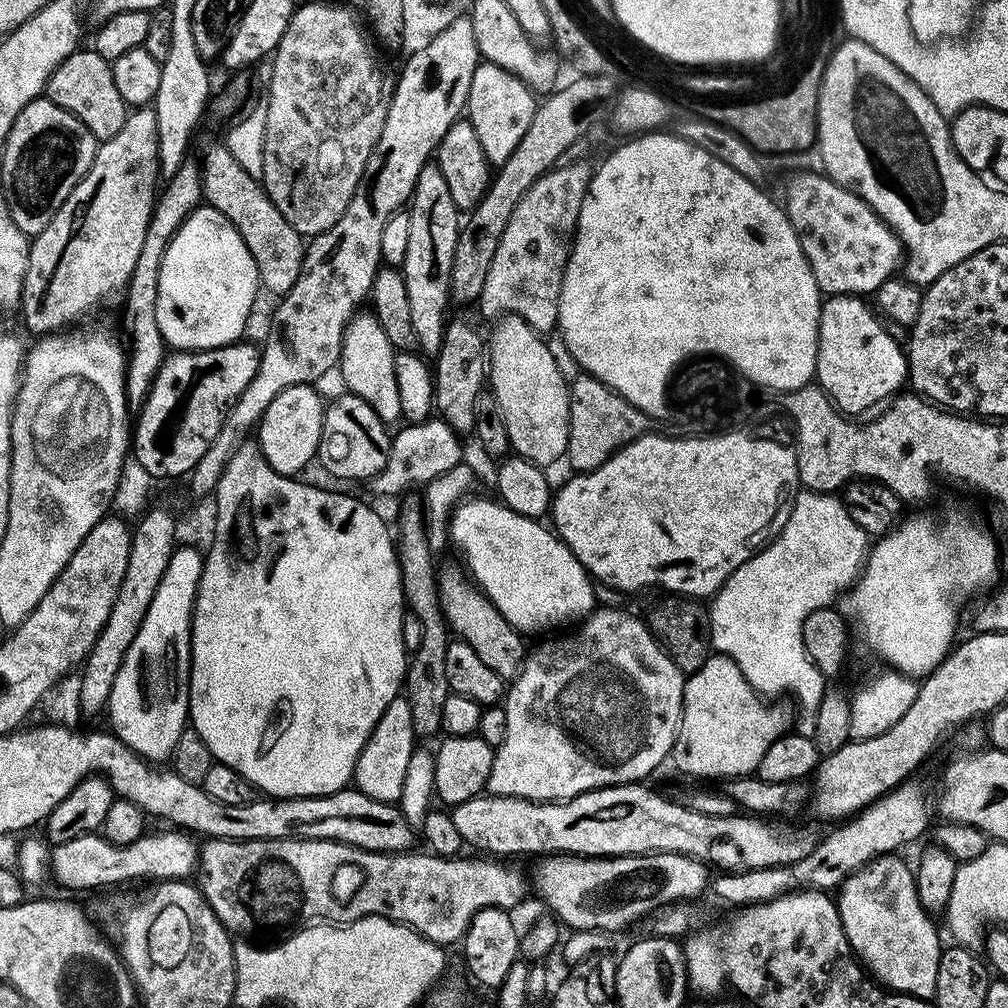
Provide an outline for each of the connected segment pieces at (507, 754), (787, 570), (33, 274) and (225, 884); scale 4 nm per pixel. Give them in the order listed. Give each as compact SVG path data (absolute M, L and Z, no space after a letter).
M600 606L592 612L579 625L581 627L577 632L572 632L569 636L564 636L561 640L548 640L545 644L540 644L536 649L529 651L524 658L524 665L520 667L520 673L516 676L515 680L507 685L506 695L502 701L502 707L506 714L506 739L502 742L502 746L496 749L496 757L494 758L494 766L490 772L488 779L487 791L493 796L509 796L510 798L522 798L523 800L535 800L541 804L551 804L562 800L569 800L583 792L593 792L595 788L610 788L614 784L634 784L643 781L643 776L648 776L656 767L659 766L663 760L669 759L673 746L676 745L676 731L680 729L680 715L682 715L682 706L684 705L684 681L686 679L685 673L681 672L680 667L668 657L668 651L664 649L664 645L660 643L652 634L652 629L648 627L643 619L640 620L636 616L631 616L628 612L619 612L619 607L616 606Z
M807 490L797 491L796 499L792 501L792 513L786 522L786 526L782 526L780 533L775 538L764 545L756 555L751 556L745 564L738 566L738 570L734 570L734 574L730 574L730 578L726 578L724 585L716 591L715 596L711 597L710 619L712 622L712 647L721 656L728 656L742 670L742 674L755 692L759 692L765 698L776 698L772 696L780 696L783 692L789 692L790 695L796 696L796 700L800 703L800 708L804 711L806 721L812 722L816 717L816 711L819 704L823 700L824 691L826 689L826 679L816 668L815 662L807 654L806 646L803 644L803 623L806 618L816 608L827 608L833 603L832 599L839 594L840 591L851 589L856 583L857 576L864 571L864 561L868 559L870 551L870 537L867 532L861 530L858 522L854 522L854 518L850 518L850 514L846 514L846 506L843 499L839 495L829 494L826 492L810 492Z
M152 106L129 111L126 122L122 122L122 130L97 147L90 170L78 186L70 190L58 214L50 218L50 226L46 226L46 230L31 241L24 289L18 305L19 311L24 311L24 324L30 331L40 332L36 334L59 333L67 329L64 328L67 324L86 319L95 308L102 307L107 300L114 299L119 292L121 295L127 289L138 254L142 254L142 241L146 238L158 199L156 183L159 185L161 180L156 112Z
M289 838L286 840L209 840L203 841L198 852L198 887L208 900L208 905L214 910L214 914L223 922L229 933L239 934L241 937L252 936L276 936L272 938L287 938L294 932L299 932L301 928L315 926L318 924L334 924L337 926L347 926L356 920L361 920L367 916L385 916L387 920L394 920L397 924L406 924L414 929L420 936L426 937L430 942L441 946L448 944L459 945L464 936L468 933L470 922L482 910L487 908L503 908L513 910L524 900L524 895L530 892L530 884L524 881L524 876L516 868L507 868L507 863L496 858L476 858L480 860L464 860L465 858L449 858L429 854L427 851L416 852L367 852L361 848L355 848L349 844L339 844L333 840L306 840L303 838Z

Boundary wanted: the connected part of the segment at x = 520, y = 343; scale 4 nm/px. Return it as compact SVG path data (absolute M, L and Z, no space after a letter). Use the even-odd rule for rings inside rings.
M507 315L495 324L486 348L486 376L506 422L511 451L532 464L549 466L568 451L569 381L560 373L547 339L525 320Z

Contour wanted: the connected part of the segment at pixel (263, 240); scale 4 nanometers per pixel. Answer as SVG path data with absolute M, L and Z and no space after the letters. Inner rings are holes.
M223 143L212 144L204 152L204 161L199 161L200 191L207 207L218 210L238 230L242 242L246 242L246 250L250 250L250 258L254 258L256 275L259 283L276 298L283 298L298 282L300 267L304 261L305 241L278 214L278 206L270 202L263 183L257 177L246 174L242 166L238 166L238 158L230 154Z

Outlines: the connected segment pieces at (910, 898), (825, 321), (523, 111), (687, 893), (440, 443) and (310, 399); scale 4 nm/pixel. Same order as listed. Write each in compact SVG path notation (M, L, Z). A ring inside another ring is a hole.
M887 854L877 856L864 867L845 880L838 888L838 907L840 921L844 927L846 938L850 942L852 951L856 953L861 965L883 987L893 992L904 992L908 996L921 998L935 997L935 980L938 978L938 964L942 951L939 944L937 925L933 917L924 911L918 902L916 877L910 864L899 860L899 855Z
M830 296L820 305L815 379L837 409L852 418L895 397L908 378L905 349L896 345L895 338L876 321L877 313L864 303L854 296Z
M482 62L476 67L474 78L470 78L466 119L474 126L474 134L478 134L478 142L482 142L482 150L486 154L489 165L504 164L506 158L514 154L514 146L522 142L522 134L526 134L526 129L530 127L537 103L537 97L532 89L502 66Z
M651 852L645 856L609 856L607 858L585 858L583 856L570 856L567 854L553 854L545 856L539 861L540 864L536 868L536 884L534 880L534 892L544 899L544 904L549 908L551 915L555 917L561 925L567 926L569 929L578 932L607 932L609 934L615 934L620 932L623 928L628 928L631 924L639 922L643 916L651 917L653 914L659 913L661 910L673 906L681 902L695 901L695 896L700 896L704 892L704 887L709 887L710 876L708 880L708 872L710 873L709 865L703 864L701 860L695 860L693 856L683 856L682 854L674 854L673 852Z
M429 418L423 424L408 424L400 433L393 435L388 449L388 461L378 475L372 477L370 487L380 496L403 497L431 480L446 474L462 463L460 456L461 437L451 426L439 418Z
M310 384L290 386L270 402L258 425L258 443L266 462L274 471L284 476L295 477L308 463L317 459L316 451L320 445L322 422L326 400L316 393L317 389Z

